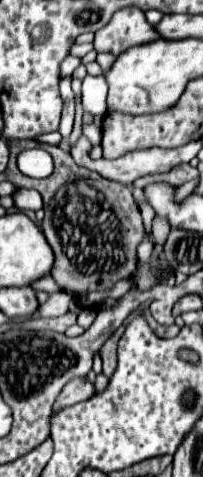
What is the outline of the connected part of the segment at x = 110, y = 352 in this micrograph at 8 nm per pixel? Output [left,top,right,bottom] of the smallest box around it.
[100,325,124,377]

